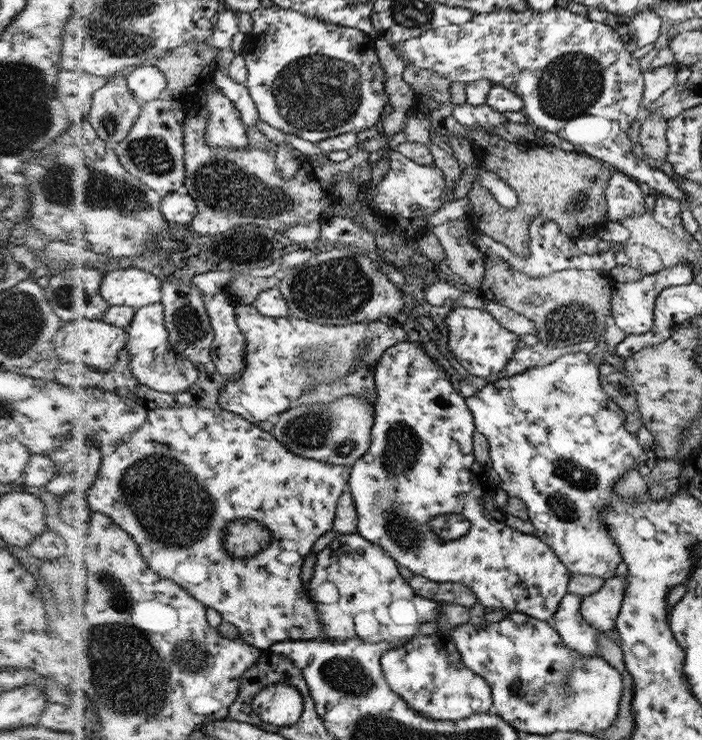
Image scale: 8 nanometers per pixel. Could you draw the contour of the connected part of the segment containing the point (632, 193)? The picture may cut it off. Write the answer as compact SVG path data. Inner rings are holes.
M611 168L610 180L606 184L605 197L610 221L620 222L644 215L647 209L640 186L630 176Z

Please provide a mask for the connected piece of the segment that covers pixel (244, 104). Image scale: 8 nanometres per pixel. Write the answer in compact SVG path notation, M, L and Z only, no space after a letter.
M218 70L214 84L220 86L220 88L224 90L224 94L235 102L237 107L241 110L242 119L245 124L256 126L258 121L264 121L263 118L261 118L257 102L251 95L247 84L236 82L234 78L231 78L230 75L226 74L226 72L222 72L222 70Z

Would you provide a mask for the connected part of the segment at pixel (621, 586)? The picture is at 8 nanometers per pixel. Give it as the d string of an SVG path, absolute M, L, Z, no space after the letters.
M625 576L607 578L598 592L582 599L580 614L598 631L606 632L615 628L615 622L627 589Z

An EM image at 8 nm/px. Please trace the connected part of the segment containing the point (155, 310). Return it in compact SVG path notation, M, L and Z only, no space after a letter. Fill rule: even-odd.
M163 302L137 309L137 315L128 332L130 342L126 349L133 356L133 372L147 388L177 395L186 392L198 380L201 371L199 366L189 359L179 358L175 347L170 343L170 331Z

